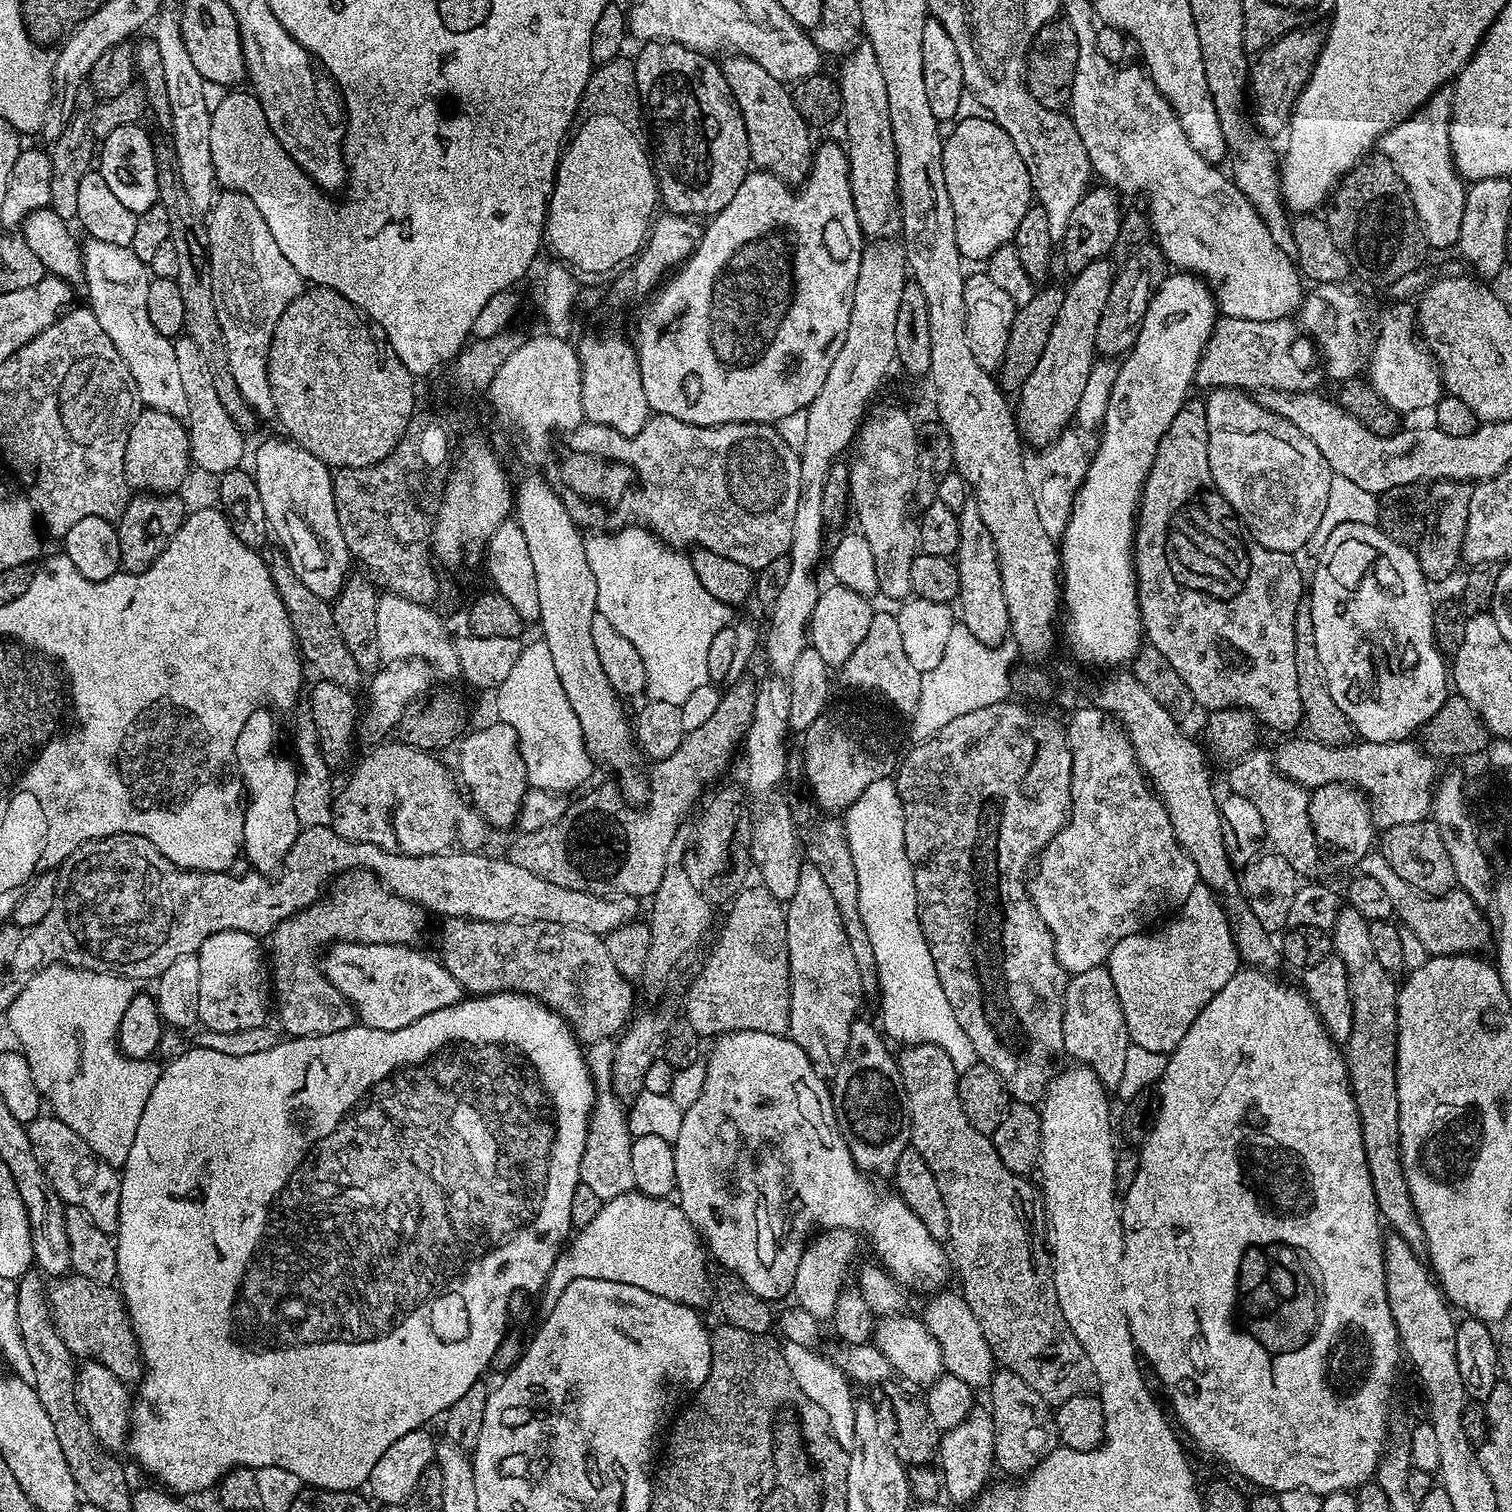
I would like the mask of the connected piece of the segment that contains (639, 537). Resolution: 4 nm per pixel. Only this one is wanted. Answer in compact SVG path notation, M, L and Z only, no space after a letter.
M643 526L619 527L607 534L589 535L584 541L584 549L586 550L586 562L590 562L590 574L594 574L598 615L608 619L614 625L614 630L618 630L618 634L622 634L630 642L634 642L634 650L638 650L638 654L642 654L642 662L646 662L647 699L670 702L671 704L684 704L686 698L690 698L690 694L694 694L694 690L698 690L698 686L709 683L706 654L710 651L710 641L714 639L714 634L719 632L716 628L716 599L704 589L702 582L698 582L698 574L694 574L691 555L665 544L660 537Z

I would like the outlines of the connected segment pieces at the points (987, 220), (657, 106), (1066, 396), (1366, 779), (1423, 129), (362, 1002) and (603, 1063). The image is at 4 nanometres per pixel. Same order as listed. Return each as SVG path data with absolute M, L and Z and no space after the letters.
M966 118L951 125L952 133L947 133L942 154L942 170L946 174L946 190L950 194L950 206L954 206L954 226L956 241L961 257L965 261L980 260L986 262L1004 244L1011 244L1015 238L1018 224L1025 217L1029 207L1034 204L1030 174L1022 154L1010 142L1010 134L998 127L995 120Z
M650 40L634 56L638 94L646 120L652 123L652 132L656 135L656 152L654 148L654 171L658 200L674 216L689 218L711 218L726 206L730 198L738 194L738 186L748 177L752 159L750 146L746 138L746 126L742 114L726 86L726 78L721 65L716 64L711 55L695 52L681 44L669 40Z
M1108 258L1095 260L1090 262L1090 266L1086 266L1086 270L1071 277L1072 285L1064 288L1062 310L1058 310L1058 318L1054 318L1054 330L1050 330L1046 350L1042 350L1042 358L1038 358L1034 374L1026 378L1019 390L1020 401L1015 401L1014 404L1016 422L1021 437L1033 449L1045 448L1073 423L1078 401L1082 399L1082 390L1090 378L1092 365L1098 359L1098 322L1102 318L1102 310L1106 310L1112 281L1117 274L1117 269L1112 268L1111 263L1113 264L1113 261Z
M1311 738L1303 739L1288 740L1277 752L1274 752L1274 763L1281 776L1309 790L1327 784L1346 784L1363 792L1370 805L1372 823L1380 830L1429 819L1432 810L1432 793L1438 783L1437 761L1429 756L1419 743L1411 739L1394 742L1374 742L1361 739L1359 742L1350 744L1326 746Z
M1445 86L1438 89L1422 107L1410 118L1406 118L1402 122L1398 122L1398 126L1394 126L1378 141L1378 152L1383 159L1389 160L1391 164L1398 170L1398 174L1402 178L1402 182L1406 182L1406 190L1410 190L1410 202L1414 202L1414 210L1420 219L1420 225L1424 227L1424 241L1427 242L1429 249L1448 248L1459 245L1460 231L1462 230L1462 214L1464 213L1464 197L1466 195L1466 184L1459 172L1456 170L1456 163L1452 160L1452 143L1450 142L1450 122L1452 121L1452 88Z
M336 942L327 949L328 957L323 957L322 971L326 979L337 988L348 1003L356 1009L359 1023L365 1028L374 1030L402 1030L402 1026L410 1026L418 1022L418 1018L426 1018L426 1014L434 1014L434 1010L442 1010L446 1006L454 1006L465 999L464 988L446 970L435 955L427 956L418 952L414 946L406 944L366 944L363 942Z
M602 1039L585 1047L585 1060L596 1096L588 1120L586 1146L583 1148L582 1160L579 1163L579 1176L580 1183L590 1187L602 1202L635 1189L632 1162L634 1137L629 1130L623 1101L617 1098L613 1090L614 1048L613 1039Z

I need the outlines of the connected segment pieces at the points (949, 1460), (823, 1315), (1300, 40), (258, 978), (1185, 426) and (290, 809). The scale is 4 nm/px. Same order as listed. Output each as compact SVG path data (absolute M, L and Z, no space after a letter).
M980 1406L973 1407L967 1416L950 1431L941 1433L938 1442L936 1460L938 1463L942 1486L945 1492L956 1502L971 1503L987 1485L987 1478L992 1471L995 1461L994 1426L992 1415Z
M830 1228L813 1235L805 1243L804 1253L798 1262L798 1270L794 1274L792 1292L796 1300L805 1308L807 1315L819 1322L831 1317L841 1292L845 1291L844 1279L852 1268L852 1259L856 1256L857 1233L848 1228Z
M1312 26L1294 30L1255 57L1250 68L1250 115L1263 136L1276 138L1280 131L1281 135L1287 129L1288 121L1292 119L1292 107L1308 84L1324 45L1324 36L1316 30Z
M222 930L218 934L210 934L210 938L202 942L198 953L198 970L202 974L198 982L198 1014L199 1023L204 1028L219 1032L250 1030L250 1026L267 1021L268 1008L270 1012L270 968L265 960L265 949L263 952L260 944L257 937L238 930Z
M1189 399L1185 403L1182 410L1178 410L1178 414L1174 418L1174 422L1170 426L1170 430L1166 430L1166 434L1160 439L1158 450L1154 454L1154 462L1150 466L1150 474L1144 483L1144 489L1140 495L1140 510L1136 522L1136 539L1134 541L1134 563L1136 566L1136 597L1138 598L1138 606L1140 607L1140 623L1142 625L1143 635L1146 637L1147 643L1154 645L1155 648L1162 653L1166 658L1166 662L1170 662L1170 666L1174 666L1174 670L1178 670L1178 678L1182 678L1182 682L1186 682L1186 686L1190 690L1193 701L1197 705L1200 704L1204 710L1215 710L1217 708L1244 708L1247 712L1251 712L1256 717L1257 721L1265 729L1273 728L1276 732L1288 732L1291 728L1300 728L1304 711L1302 710L1302 698L1298 698L1298 673L1294 667L1294 616L1298 614L1298 606L1300 601L1306 596L1306 580L1300 577L1300 568L1296 565L1297 557L1291 552L1275 552L1274 550L1266 550L1256 540L1253 540L1251 535L1246 531L1239 516L1235 515L1230 506L1230 502L1224 500L1224 496L1216 489L1214 478L1210 474L1210 458L1208 457L1208 431L1206 430L1206 414L1204 413L1205 401L1203 399Z
M267 707L258 709L246 718L242 726L242 734L238 734L236 743L236 767L240 769L242 792L246 799L243 801L244 810L244 838L242 852L253 869L261 874L272 874L283 865L284 858L290 846L294 844L300 833L301 826L294 814L294 790L296 784L297 769L293 761L276 752L276 743L280 740L280 728L276 725L273 713Z

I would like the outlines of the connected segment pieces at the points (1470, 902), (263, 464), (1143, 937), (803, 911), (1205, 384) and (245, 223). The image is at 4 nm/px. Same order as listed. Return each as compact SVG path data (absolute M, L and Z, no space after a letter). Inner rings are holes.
M1376 850L1363 856L1358 861L1358 868L1361 868L1359 871L1363 875L1377 881L1386 890L1390 901L1393 902L1395 919L1403 927L1411 930L1429 957L1480 954L1488 943L1493 943L1493 925L1492 928L1488 925L1487 918L1480 913L1483 912L1481 905L1476 904L1468 892L1453 890L1444 893L1443 896L1425 896L1423 892L1410 886L1410 882L1398 878L1398 874L1394 874L1386 858Z
M291 438L284 440L264 440L256 448L256 457L253 458L251 467L254 469L258 495L262 498L262 506L269 510L268 526L274 530L274 536L280 539L279 547L288 556L290 566L294 566L294 574L306 582L318 598L333 601L342 590L345 580L350 575L350 557L346 538L342 538L342 526L338 526L338 514L334 508L334 490L332 489L333 473L328 465L322 463L310 450L306 450ZM276 508L304 508L301 512L276 512Z
M1198 882L1194 890L1190 890L1190 898L1186 898L1172 918L1169 924L1161 923L1157 932L1145 930L1122 938L1106 961L1118 1002L1122 1006L1129 1041L1146 1050L1165 1054L1173 1052L1178 1042L1186 1038L1186 1030L1194 1026L1194 1018L1202 1014L1206 1002L1210 1002L1210 998L1214 998L1214 994L1218 994L1218 990L1230 982L1242 964L1240 951L1232 938L1232 926L1225 905L1221 897L1203 882Z
M812 863L802 866L794 898L786 901L784 921L790 1002L787 1035L802 1046L818 1075L831 1078L838 1074L838 1066L842 1066L846 1045L850 1042L850 1026L857 1019L862 993L857 963L838 907L822 873Z
M1233 316L1217 319L1196 371L1195 387L1203 390L1273 388L1279 392L1317 391L1319 384L1326 380L1326 373L1318 363L1318 349L1307 335L1300 334L1296 340L1296 332L1297 325L1288 318L1270 322L1250 322Z
M224 190L212 201L212 207L206 213L206 227L208 239L208 271L212 274L212 297L214 310L218 314L218 326L222 330L222 342L226 346L226 358L230 366L230 374L234 374L234 382L238 386L238 394L247 402L248 407L256 413L257 417L275 417L276 407L270 390L268 377L268 351L272 335L276 329L278 318L294 302L294 298L301 295L306 282L290 266L286 254L278 250L278 242L274 242L274 234L266 226L262 214L258 214L258 206L244 192Z

